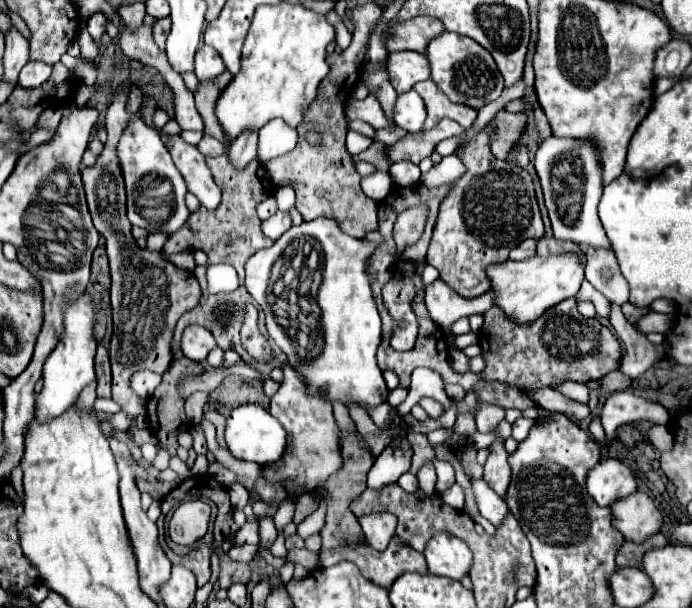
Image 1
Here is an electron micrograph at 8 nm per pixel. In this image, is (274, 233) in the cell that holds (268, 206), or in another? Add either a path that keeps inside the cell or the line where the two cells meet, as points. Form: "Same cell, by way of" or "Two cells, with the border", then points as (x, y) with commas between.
Two cells, with the border (261, 220), (268, 220), (268, 218), (276, 214), (276, 212), (278, 212), (279, 209)

